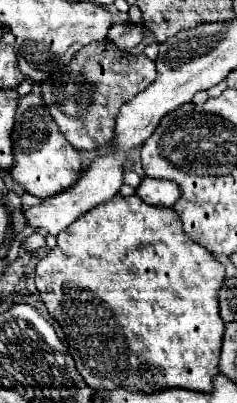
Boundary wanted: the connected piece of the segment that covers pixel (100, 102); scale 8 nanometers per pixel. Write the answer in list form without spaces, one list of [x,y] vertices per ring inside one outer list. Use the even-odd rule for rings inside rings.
[[[108,39],[90,43],[70,59],[66,67],[54,71],[40,83],[40,95],[58,129],[78,151],[92,151],[110,145],[118,109],[156,79],[154,61],[146,55],[130,55],[114,47]]]

